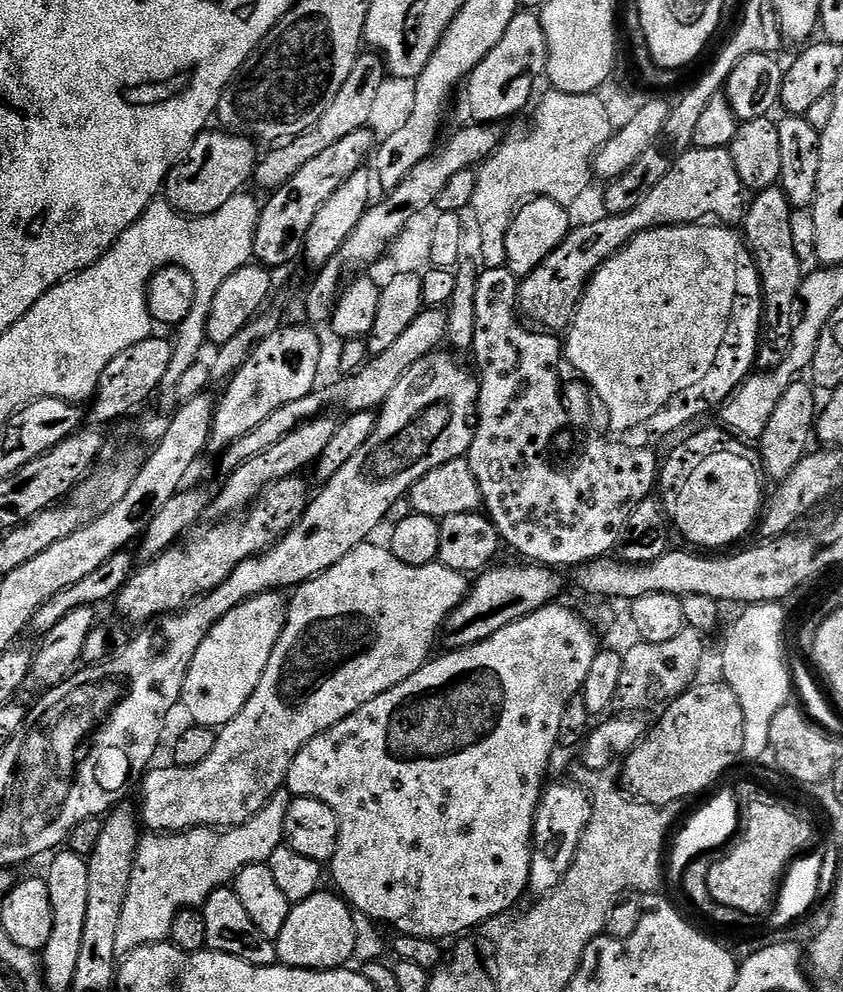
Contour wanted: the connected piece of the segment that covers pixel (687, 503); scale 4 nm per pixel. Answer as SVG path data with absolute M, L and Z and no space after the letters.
M717 450L714 453L707 454L705 462L687 479L686 486L682 487L682 492L676 498L674 509L675 531L677 528L690 543L697 544L697 546L692 546L700 550L727 549L724 548L727 544L742 539L751 528L753 531L762 516L762 495L760 496L760 480L762 481L762 476L757 465L753 464L746 457L739 456L736 452Z

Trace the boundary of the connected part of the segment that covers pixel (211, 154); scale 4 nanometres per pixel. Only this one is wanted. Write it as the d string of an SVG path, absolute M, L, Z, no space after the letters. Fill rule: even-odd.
M205 130L201 132L190 146L190 150L185 152L182 159L173 168L172 173L166 181L166 199L177 212L189 217L199 218L201 216L209 216L219 210L225 208L230 202L230 198L241 195L245 190L244 183L253 179L256 162L258 159L257 145L249 140L246 136L233 136L227 130Z

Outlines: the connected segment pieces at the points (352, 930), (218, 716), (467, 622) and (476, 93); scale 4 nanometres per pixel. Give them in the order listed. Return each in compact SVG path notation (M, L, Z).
M321 890L310 898L293 903L286 926L274 942L281 965L328 970L335 965L332 964L335 960L349 959L353 955L357 934L353 909L339 895L336 896Z
M279 591L263 592L242 602L237 608L230 610L230 614L223 616L210 630L210 634L206 634L202 646L198 646L198 654L194 654L188 667L181 696L181 705L186 708L197 727L206 730L218 730L224 727L241 712L252 697L270 662L270 654L274 654L274 646L282 634L284 623L288 621L289 601L280 596L283 595Z
M504 564L501 568L492 566L475 577L468 595L450 617L450 628L456 631L457 645L477 644L507 624L521 620L523 616L529 616L557 599L555 596L560 592L560 580L553 569L520 564Z
M532 10L517 11L510 26L506 26L506 34L502 34L502 42L498 42L498 46L486 54L486 58L466 81L468 112L473 116L471 119L492 126L497 123L495 120L504 120L522 111L536 84L536 68L544 70L547 66L548 39L539 15Z

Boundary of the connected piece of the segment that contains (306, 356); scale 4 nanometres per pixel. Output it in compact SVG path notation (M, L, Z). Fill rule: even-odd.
M281 326L252 351L250 358L227 381L228 393L216 400L209 453L223 453L238 438L250 434L258 422L266 422L274 410L282 410L282 406L290 406L290 402L298 402L298 398L306 398L314 391L320 376L320 340L308 328Z

